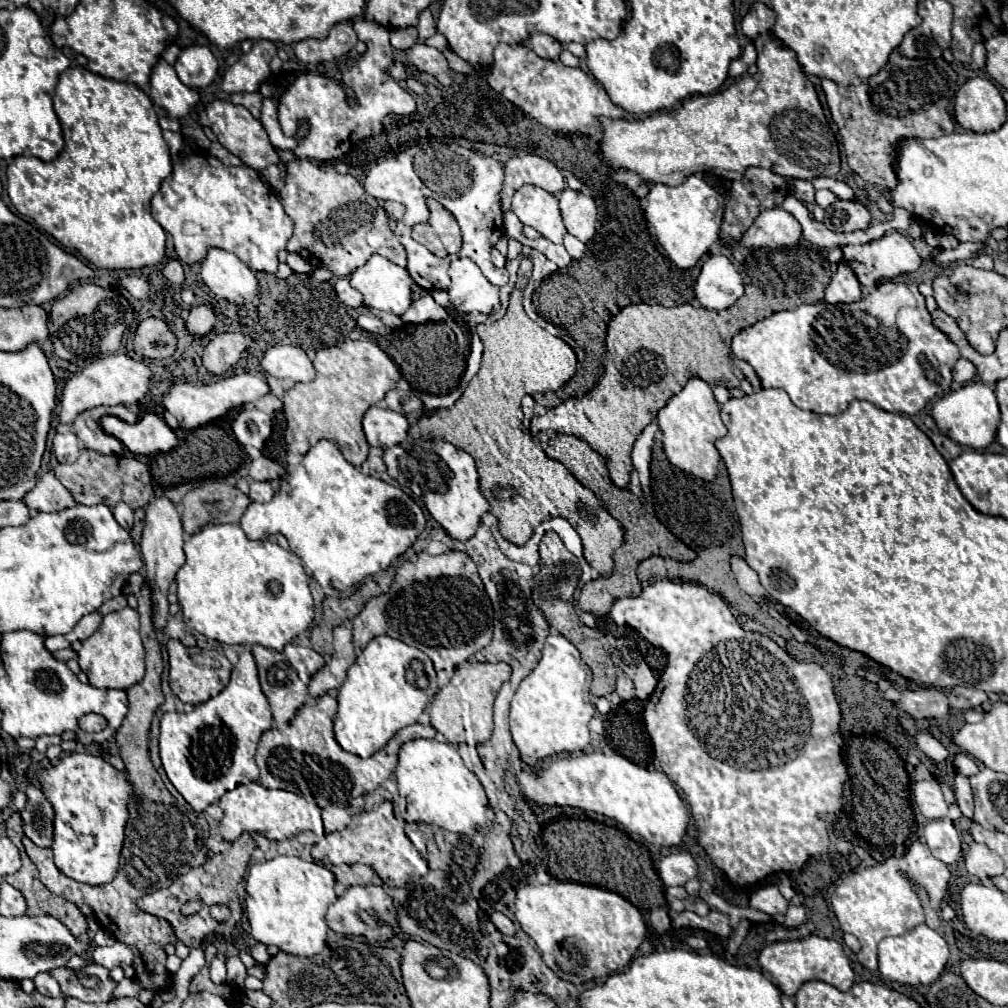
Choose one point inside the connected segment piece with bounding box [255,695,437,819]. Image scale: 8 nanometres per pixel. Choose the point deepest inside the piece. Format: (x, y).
(304, 758)

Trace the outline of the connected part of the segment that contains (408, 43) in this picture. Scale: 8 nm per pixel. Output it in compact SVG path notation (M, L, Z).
M407 27L407 29L395 29L391 31L391 45L399 51L407 51L417 43L417 29Z

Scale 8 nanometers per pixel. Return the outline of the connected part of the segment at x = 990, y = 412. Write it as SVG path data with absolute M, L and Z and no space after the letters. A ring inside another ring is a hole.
M973 381L963 385L957 391L951 391L949 395L941 397L933 405L933 419L943 435L953 439L959 445L971 447L971 449L985 449L993 439L995 431L999 427L999 407L997 407L997 397L993 389L981 381Z

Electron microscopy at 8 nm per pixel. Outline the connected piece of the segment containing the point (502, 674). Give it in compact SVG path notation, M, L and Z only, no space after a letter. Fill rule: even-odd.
M467 663L459 667L451 681L445 687L441 687L431 701L431 725L439 733L443 733L449 743L485 743L493 733L493 704L497 691L509 675L511 667L507 663Z

